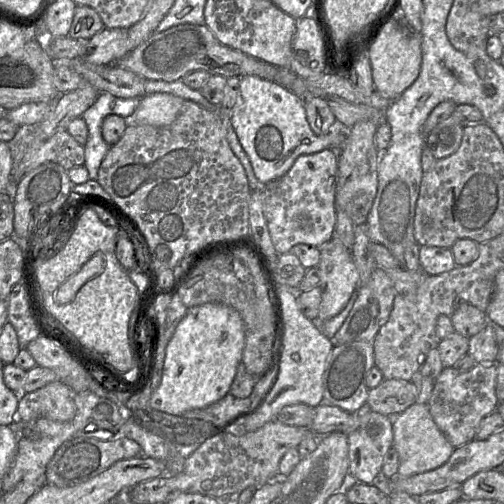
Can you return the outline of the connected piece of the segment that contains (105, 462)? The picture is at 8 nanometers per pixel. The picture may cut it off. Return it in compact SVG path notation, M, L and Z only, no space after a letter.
M75 436L65 441L54 453L46 466L47 484L58 487L72 487L84 483L100 474L115 462L141 455L140 445L129 438L99 440L94 437Z

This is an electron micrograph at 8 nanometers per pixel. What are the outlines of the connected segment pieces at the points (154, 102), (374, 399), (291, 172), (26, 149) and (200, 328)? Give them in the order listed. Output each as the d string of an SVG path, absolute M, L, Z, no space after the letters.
M169 93L145 94L129 121L138 125L167 126L175 120L184 101Z
M383 379L374 389L369 389L366 407L392 418L416 403L418 391L412 381Z
M324 149L297 157L283 176L262 184L263 214L273 246L284 254L296 244L320 248L334 236L338 149Z
M36 125L19 126L7 145L12 158L12 182L45 163L56 163L65 170L84 164L83 146L67 131L56 132L46 141L39 141Z
M213 303L190 308L166 347L162 378L151 394L149 406L160 412L180 415L219 401L230 389L244 345L245 325L238 311Z

